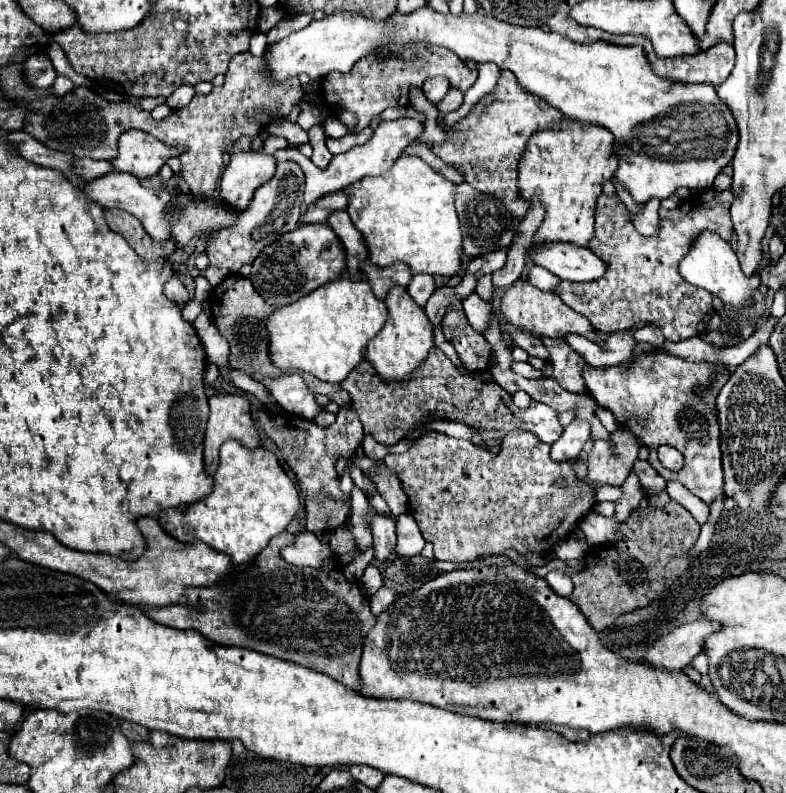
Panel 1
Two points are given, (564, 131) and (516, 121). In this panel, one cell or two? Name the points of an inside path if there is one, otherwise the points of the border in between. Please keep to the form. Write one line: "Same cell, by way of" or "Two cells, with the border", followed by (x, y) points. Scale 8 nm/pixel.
Two cells, with the border (519, 178), (518, 165), (526, 148), (526, 143), (530, 140), (533, 132), (537, 131), (537, 128), (559, 123), (563, 118)

